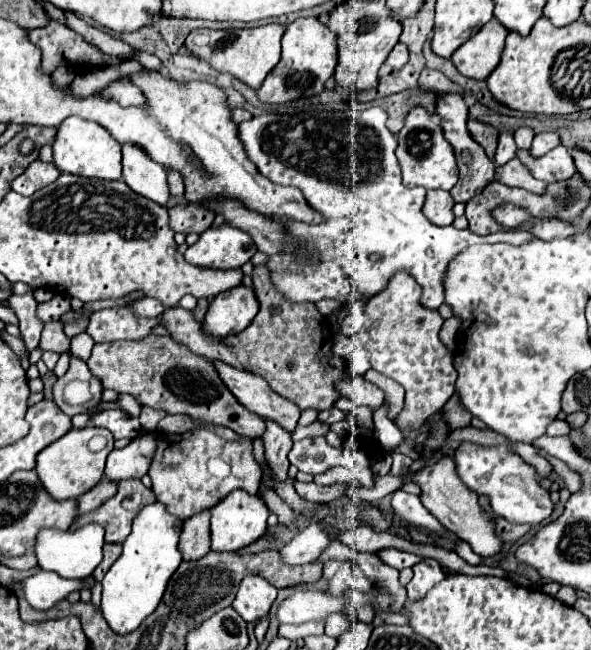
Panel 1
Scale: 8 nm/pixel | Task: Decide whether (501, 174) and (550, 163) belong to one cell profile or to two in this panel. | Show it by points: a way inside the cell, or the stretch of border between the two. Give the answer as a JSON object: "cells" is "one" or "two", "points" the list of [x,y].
{"cells":"two","points":[[517,157],[531,171],[531,174],[537,180],[546,182],[548,185]]}

